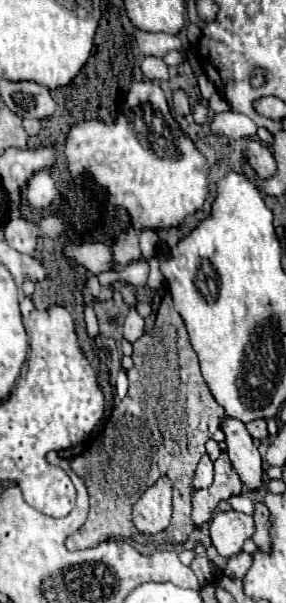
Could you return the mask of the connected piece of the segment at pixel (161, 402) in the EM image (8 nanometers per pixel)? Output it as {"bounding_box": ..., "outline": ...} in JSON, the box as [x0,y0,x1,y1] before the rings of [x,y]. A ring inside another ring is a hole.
{"bounding_box":[66,294,226,550],"outline":[[[170,294],[162,298],[154,328],[134,342],[132,360],[134,366],[126,372],[130,380],[126,398],[114,408],[106,426],[89,447],[71,461],[72,470],[82,478],[90,494],[90,514],[86,524],[66,540],[68,550],[84,550],[110,538],[132,538],[140,544],[156,540],[136,530],[130,512],[144,490],[160,476],[170,476],[173,484],[173,512],[166,540],[174,536],[176,542],[180,536],[184,544],[194,532],[190,518],[194,470],[206,452],[206,440],[210,433],[213,435],[221,428],[226,413],[202,378],[198,358],[190,346],[184,322],[172,306]],[[212,416],[218,416],[220,421],[208,421]]]}

